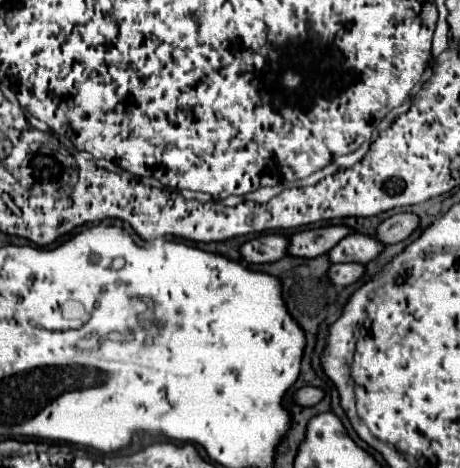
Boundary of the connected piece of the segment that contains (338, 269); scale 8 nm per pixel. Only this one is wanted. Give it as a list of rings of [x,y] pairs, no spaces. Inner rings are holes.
[[[339,263],[339,265],[331,265],[327,269],[327,277],[333,285],[347,287],[347,285],[355,283],[357,279],[361,279],[363,271],[365,269],[363,269],[361,263]]]

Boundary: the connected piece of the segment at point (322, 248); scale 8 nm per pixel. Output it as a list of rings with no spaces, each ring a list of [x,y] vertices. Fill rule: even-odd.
[[[329,225],[329,227],[299,231],[289,237],[287,255],[303,257],[303,259],[313,259],[313,257],[325,255],[335,243],[339,243],[343,237],[347,237],[351,233],[353,231],[343,225],[337,225],[337,227]]]

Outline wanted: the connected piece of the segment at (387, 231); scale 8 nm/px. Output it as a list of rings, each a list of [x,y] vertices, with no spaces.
[[[397,213],[389,219],[385,219],[373,233],[373,237],[383,243],[383,245],[391,245],[391,243],[399,243],[403,239],[407,239],[413,229],[419,225],[417,215],[413,213]]]

